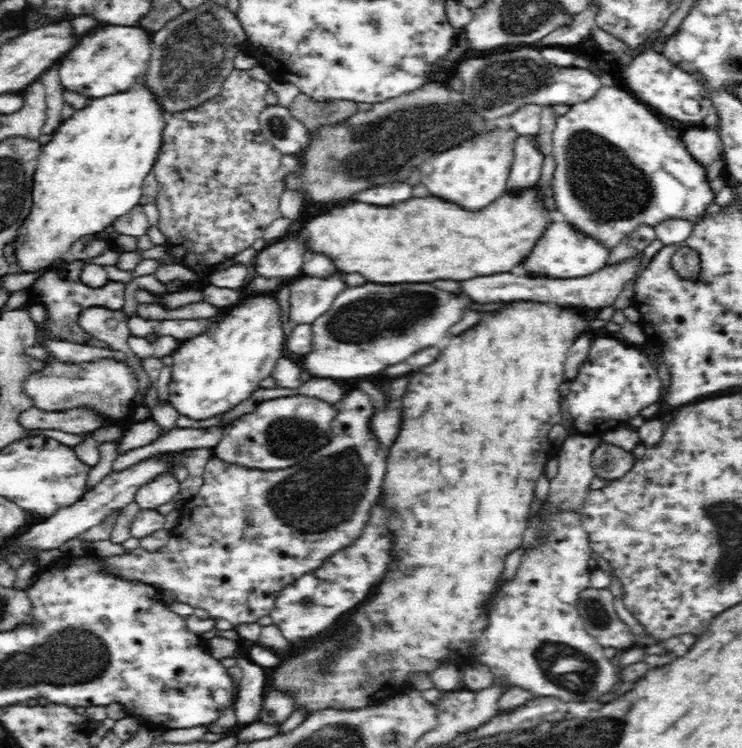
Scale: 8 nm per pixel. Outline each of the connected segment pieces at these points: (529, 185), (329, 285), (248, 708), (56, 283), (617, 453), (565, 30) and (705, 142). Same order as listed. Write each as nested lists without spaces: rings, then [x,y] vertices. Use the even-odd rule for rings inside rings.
[[[519,136],[512,157],[505,194],[515,197],[531,191],[538,184],[544,157],[528,136]]]
[[[338,276],[327,279],[308,277],[290,282],[290,322],[295,326],[312,324],[331,308],[333,300],[344,292]]]
[[[240,660],[237,665],[243,669],[243,673],[232,704],[232,714],[236,718],[235,732],[258,722],[266,688],[266,674],[260,666],[250,664],[248,660]]]
[[[72,260],[72,262],[62,262],[48,274],[38,276],[38,280],[30,286],[29,303],[42,304],[46,308],[48,318],[40,322],[33,335],[33,345],[46,346],[48,340],[64,340],[64,342],[74,342],[74,344],[92,344],[96,337],[90,334],[80,324],[81,314],[89,308],[104,308],[106,310],[120,312],[124,308],[124,292],[126,283],[108,279],[108,282],[100,288],[92,288],[80,282],[80,270],[86,266],[84,260]]]
[[[602,446],[593,452],[593,462],[598,468],[598,476],[604,479],[619,479],[634,467],[634,457],[614,446]]]
[[[592,8],[584,10],[584,12],[581,12],[580,14],[578,14],[578,16],[575,17],[576,18],[574,18],[574,20],[571,23],[559,27],[557,30],[554,30],[552,34],[546,36],[545,39],[542,39],[540,41],[540,44],[542,44],[542,46],[536,46],[536,47],[541,47],[541,48],[543,48],[544,46],[571,47],[580,44],[580,42],[582,42],[582,40],[584,40],[586,36],[591,36],[592,29],[596,27]]]
[[[706,126],[702,130],[690,130],[684,134],[682,140],[684,140],[690,157],[698,161],[702,167],[706,168],[714,164],[716,160],[720,160],[722,149],[720,137],[716,136],[715,126]]]

